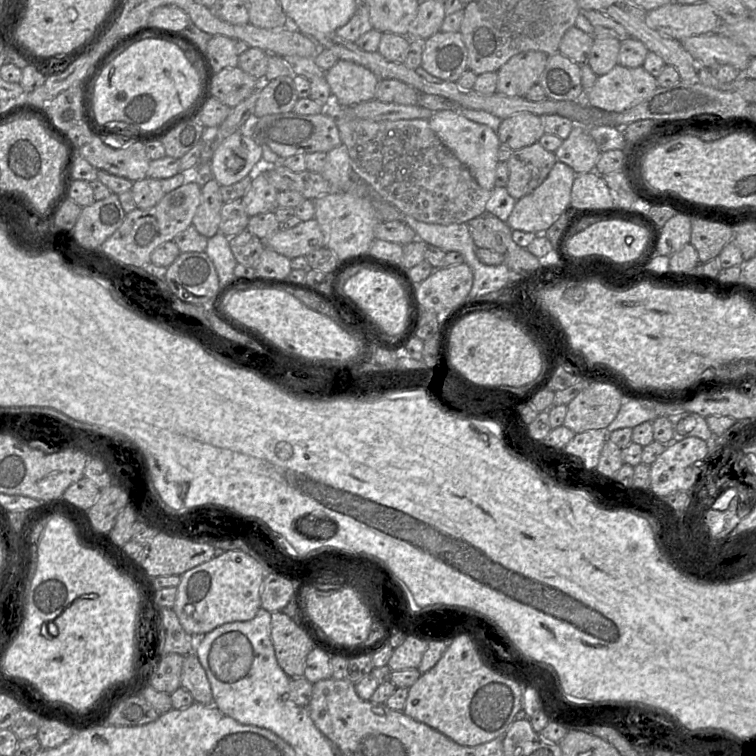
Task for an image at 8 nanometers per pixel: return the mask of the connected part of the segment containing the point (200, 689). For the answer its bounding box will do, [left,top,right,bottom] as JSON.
[181,652,213,705]

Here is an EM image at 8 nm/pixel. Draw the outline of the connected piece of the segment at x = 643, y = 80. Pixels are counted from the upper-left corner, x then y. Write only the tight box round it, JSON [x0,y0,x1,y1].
[582,64,656,113]

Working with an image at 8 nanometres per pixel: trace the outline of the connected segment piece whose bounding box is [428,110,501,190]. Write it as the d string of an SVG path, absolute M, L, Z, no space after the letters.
M458 110L435 111L428 121L432 130L469 169L477 183L486 190L493 190L499 163L498 152L501 146L498 133L485 124L465 118Z

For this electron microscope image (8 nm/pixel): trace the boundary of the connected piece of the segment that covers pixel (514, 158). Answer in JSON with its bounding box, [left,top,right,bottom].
[507,142,556,200]

